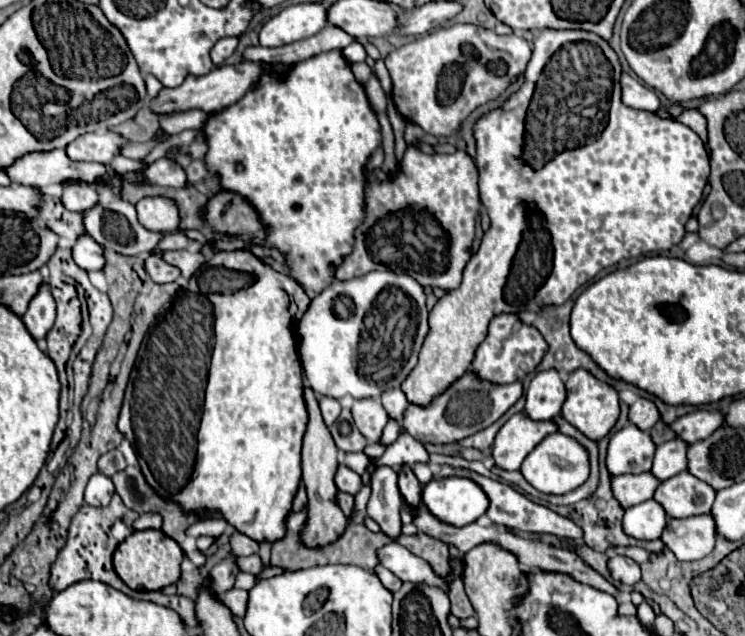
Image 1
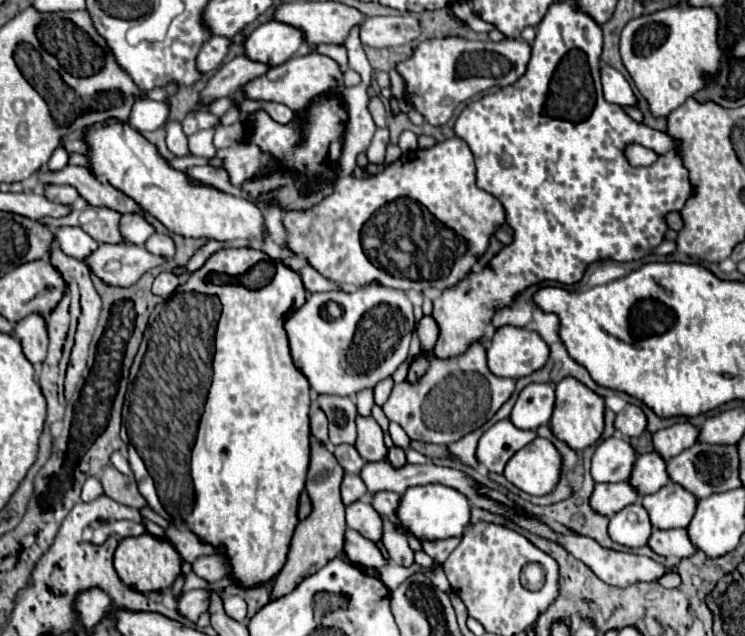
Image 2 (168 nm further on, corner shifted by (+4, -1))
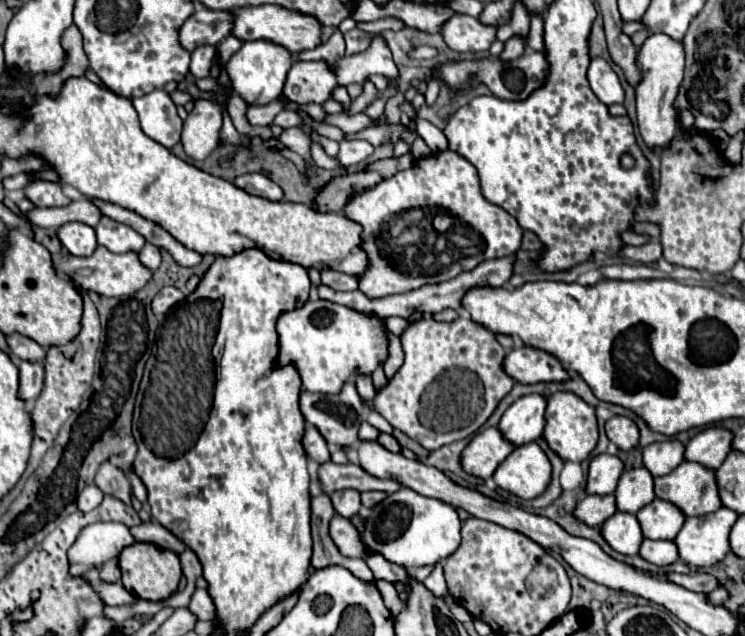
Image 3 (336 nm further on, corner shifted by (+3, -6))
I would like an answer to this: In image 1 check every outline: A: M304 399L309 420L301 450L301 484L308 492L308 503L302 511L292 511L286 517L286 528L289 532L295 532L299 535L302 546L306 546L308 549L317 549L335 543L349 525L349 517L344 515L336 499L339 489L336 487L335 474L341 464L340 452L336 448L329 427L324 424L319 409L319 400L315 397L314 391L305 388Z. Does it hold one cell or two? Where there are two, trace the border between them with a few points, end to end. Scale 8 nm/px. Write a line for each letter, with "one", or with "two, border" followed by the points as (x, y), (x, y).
A: two, border (307, 506), (305, 520), (298, 531), (299, 533)

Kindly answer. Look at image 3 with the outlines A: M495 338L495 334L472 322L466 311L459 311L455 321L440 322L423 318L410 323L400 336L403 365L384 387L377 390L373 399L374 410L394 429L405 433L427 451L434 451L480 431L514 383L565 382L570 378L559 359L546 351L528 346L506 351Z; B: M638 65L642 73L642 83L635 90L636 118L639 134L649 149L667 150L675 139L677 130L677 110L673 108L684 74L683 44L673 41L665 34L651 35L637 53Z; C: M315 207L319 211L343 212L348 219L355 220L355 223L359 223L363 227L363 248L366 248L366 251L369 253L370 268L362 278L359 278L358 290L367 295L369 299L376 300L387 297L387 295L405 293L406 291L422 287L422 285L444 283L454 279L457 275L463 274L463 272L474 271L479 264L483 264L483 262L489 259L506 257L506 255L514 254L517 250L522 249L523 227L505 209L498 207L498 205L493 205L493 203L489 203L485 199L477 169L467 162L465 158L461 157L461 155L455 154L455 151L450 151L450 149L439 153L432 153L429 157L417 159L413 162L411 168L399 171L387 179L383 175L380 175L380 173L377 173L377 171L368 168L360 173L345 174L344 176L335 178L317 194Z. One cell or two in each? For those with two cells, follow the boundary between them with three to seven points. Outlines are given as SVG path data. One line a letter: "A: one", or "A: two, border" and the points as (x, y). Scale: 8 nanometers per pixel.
A: two, border (507, 351), (503, 361), (503, 369), (516, 381)
B: one
C: two, border (384, 178), (375, 186), (357, 193), (343, 207), (343, 211)

